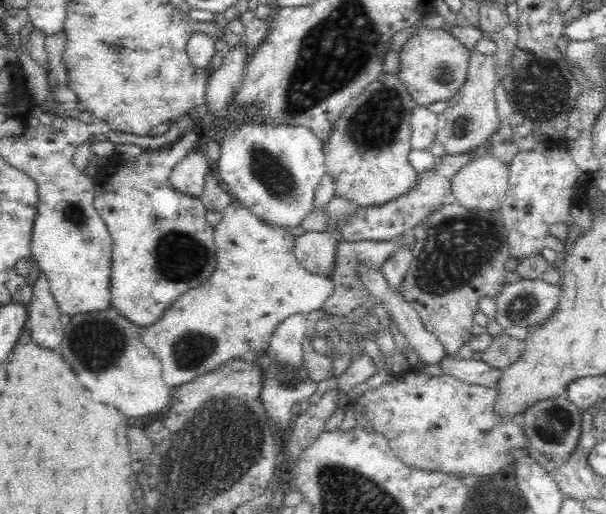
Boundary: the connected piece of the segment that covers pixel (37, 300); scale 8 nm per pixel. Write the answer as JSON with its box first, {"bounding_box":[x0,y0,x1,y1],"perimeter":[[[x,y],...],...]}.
{"bounding_box":[25,274,62,350],"perimeter":[[[42,274],[32,285],[32,297],[27,308],[28,319],[25,327],[30,331],[32,341],[48,350],[56,350],[62,342],[62,322],[60,322],[60,314],[58,304],[49,288],[49,281]]]}

